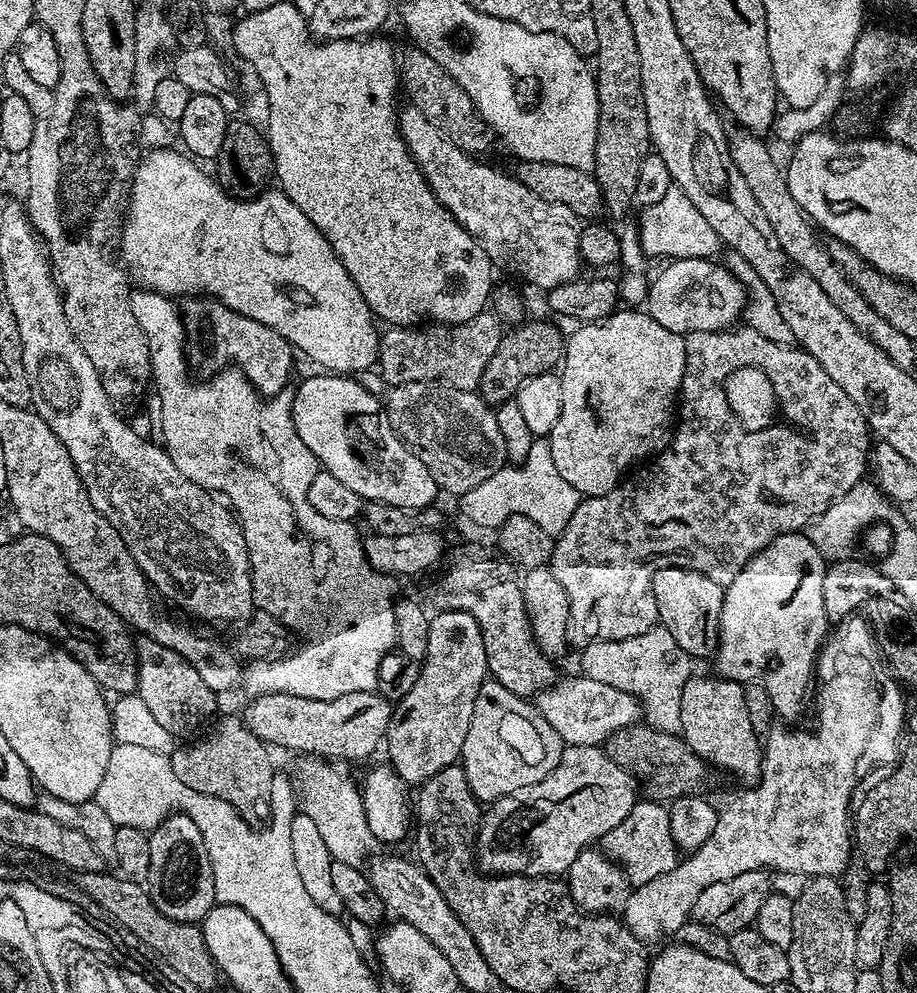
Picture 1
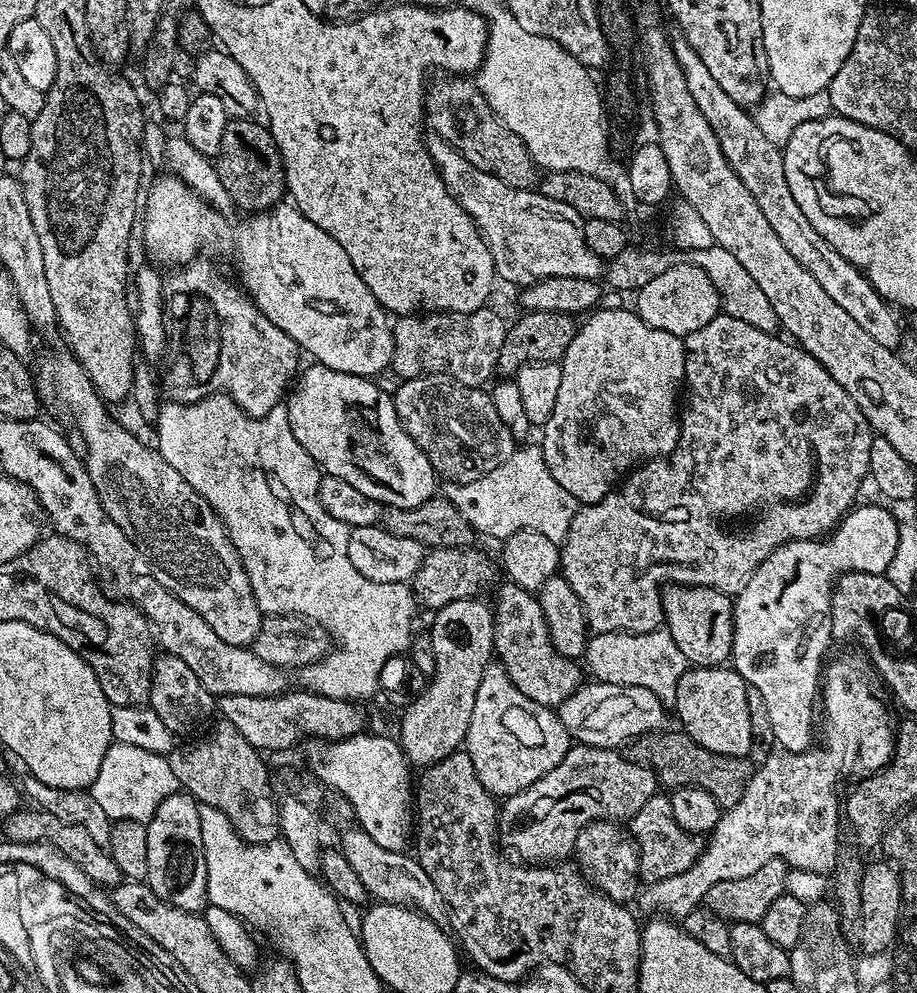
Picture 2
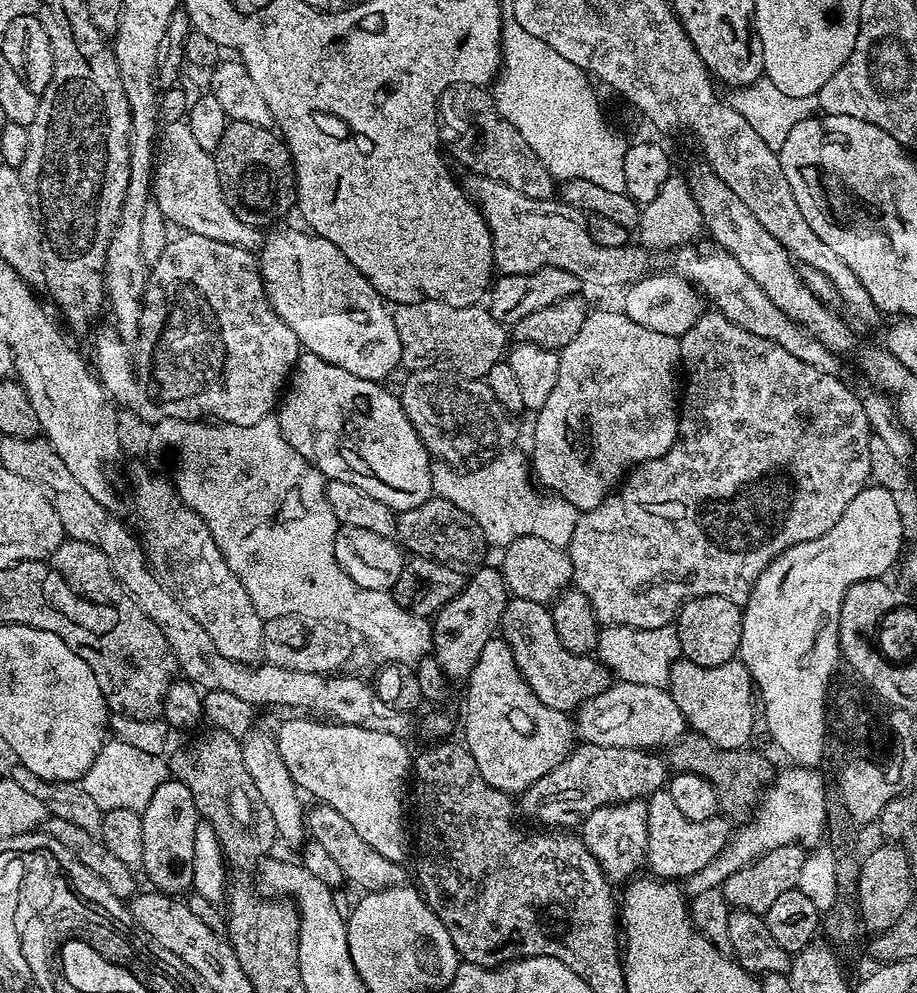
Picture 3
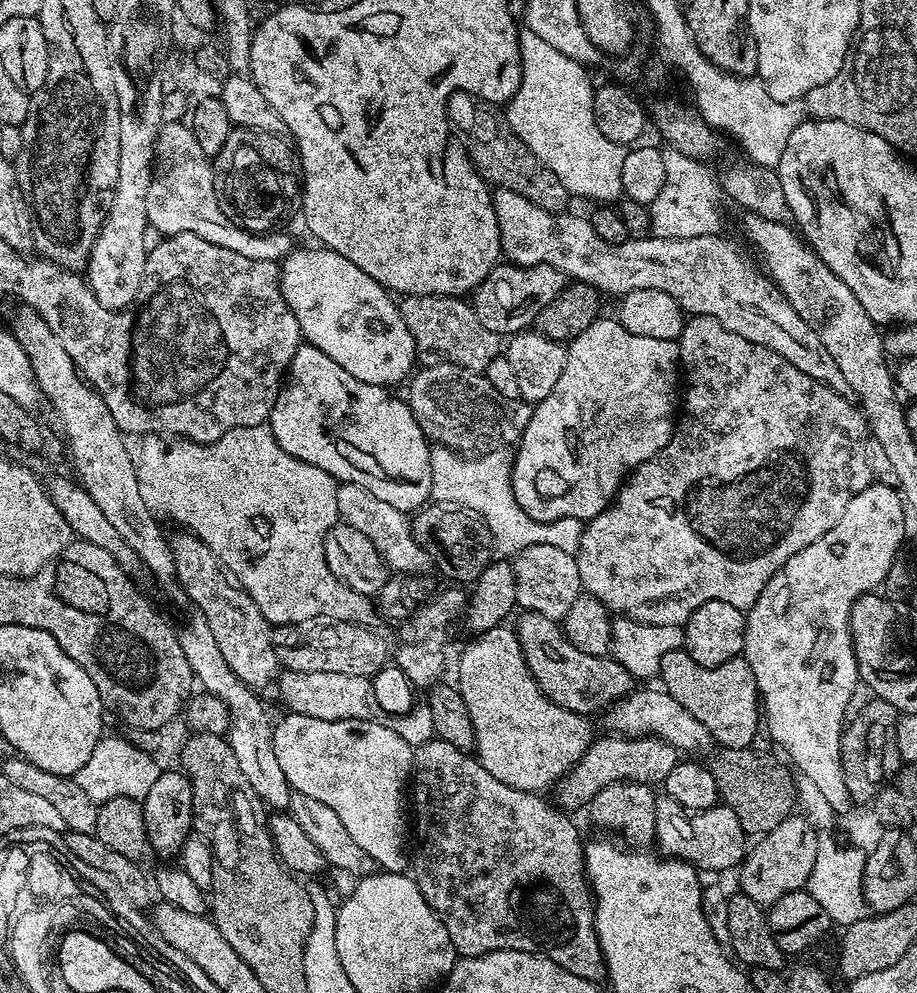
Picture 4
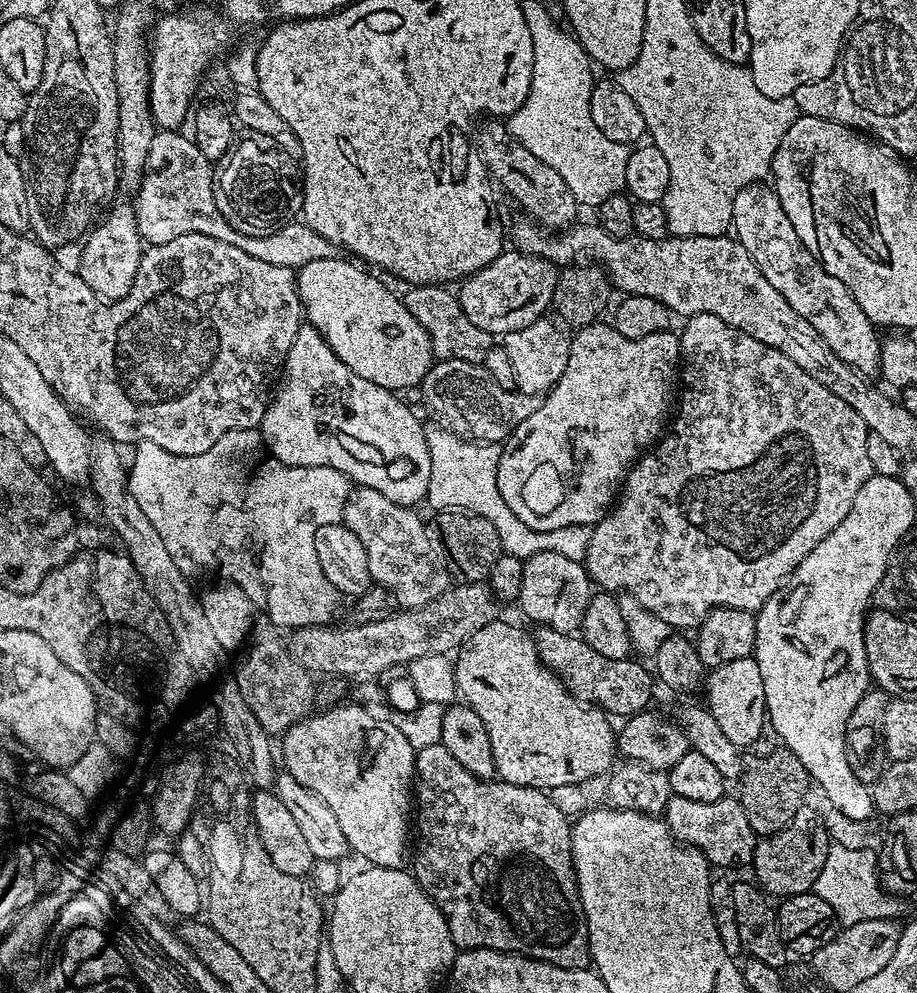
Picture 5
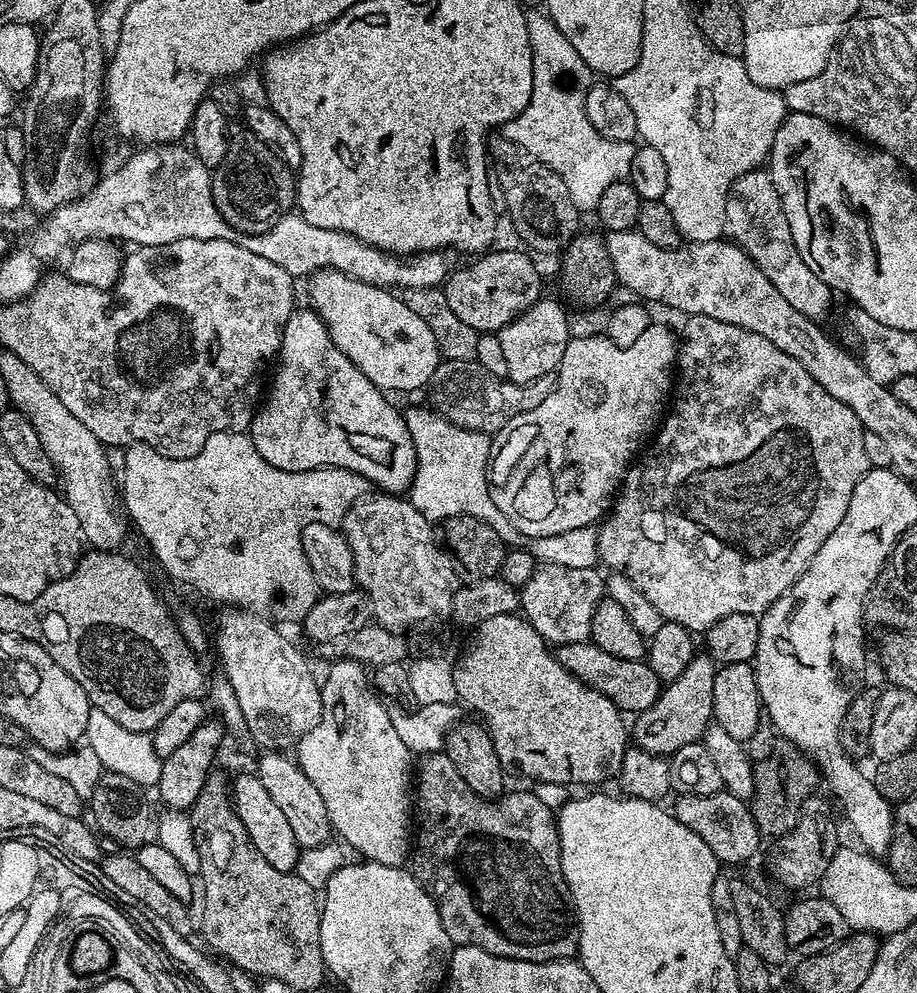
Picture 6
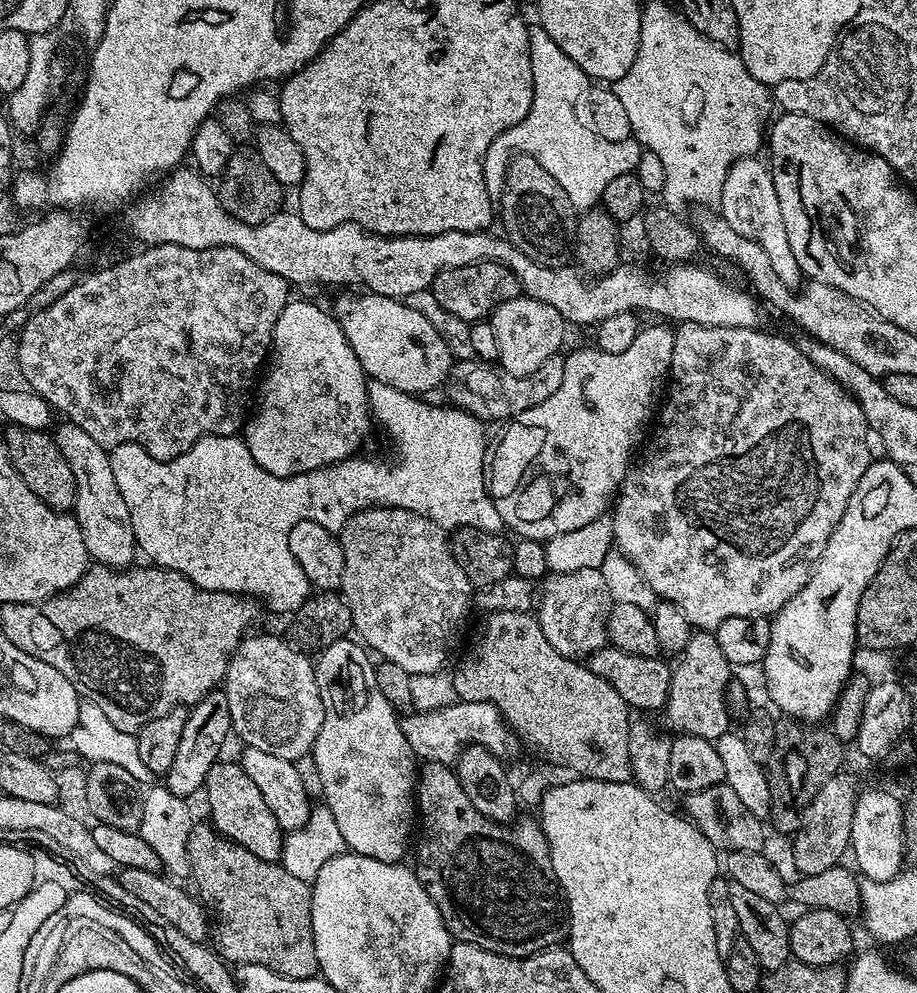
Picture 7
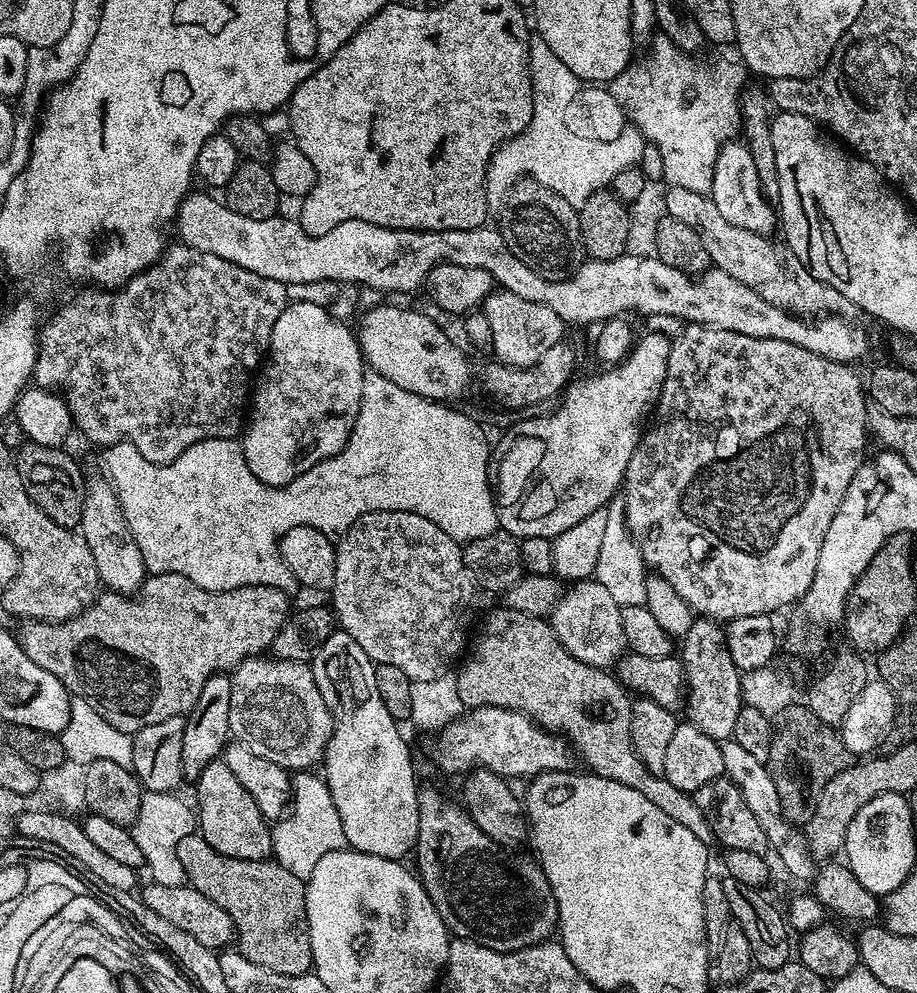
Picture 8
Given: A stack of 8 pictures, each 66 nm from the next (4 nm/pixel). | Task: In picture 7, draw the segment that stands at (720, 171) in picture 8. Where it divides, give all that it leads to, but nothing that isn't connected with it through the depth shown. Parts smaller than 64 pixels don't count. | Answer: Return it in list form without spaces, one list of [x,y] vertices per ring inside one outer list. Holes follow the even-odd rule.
[[[753,155],[743,157],[729,167],[718,203],[718,214],[736,233],[742,234],[742,238],[750,238],[758,242],[762,250],[766,250],[766,258],[770,258],[774,274],[778,274],[784,284],[796,286],[801,283],[802,273],[798,258],[794,258],[794,250],[790,250],[790,238],[786,238],[782,206],[778,206],[778,190],[774,190],[772,170],[765,161],[763,164],[760,158]]]

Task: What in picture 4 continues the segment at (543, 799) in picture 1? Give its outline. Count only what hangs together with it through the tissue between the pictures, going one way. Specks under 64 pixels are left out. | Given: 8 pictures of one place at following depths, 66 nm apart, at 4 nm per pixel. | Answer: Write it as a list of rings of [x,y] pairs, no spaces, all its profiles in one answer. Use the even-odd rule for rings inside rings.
[[[607,735],[601,740],[600,737],[593,739],[592,747],[580,759],[579,764],[555,785],[554,800],[561,809],[573,810],[572,808],[580,808],[583,804],[584,807],[591,805],[593,798],[614,782],[633,780],[639,784],[663,785],[666,774],[670,774],[670,770],[674,770],[674,766],[682,759],[681,753],[673,744],[667,744],[656,736]]]

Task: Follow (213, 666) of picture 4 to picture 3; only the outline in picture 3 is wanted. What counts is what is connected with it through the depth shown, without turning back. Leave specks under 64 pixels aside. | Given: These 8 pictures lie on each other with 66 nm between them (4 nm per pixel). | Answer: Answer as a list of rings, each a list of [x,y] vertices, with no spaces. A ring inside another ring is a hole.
[[[253,727],[252,731],[243,737],[240,745],[242,762],[246,762],[246,770],[249,771],[250,778],[254,778],[254,786],[258,786],[262,802],[266,802],[266,807],[274,814],[279,839],[288,844],[303,845],[306,840],[306,805],[300,801],[301,789],[296,787],[294,778],[290,778],[290,770],[286,770],[282,754],[278,754],[275,735],[260,727]]]

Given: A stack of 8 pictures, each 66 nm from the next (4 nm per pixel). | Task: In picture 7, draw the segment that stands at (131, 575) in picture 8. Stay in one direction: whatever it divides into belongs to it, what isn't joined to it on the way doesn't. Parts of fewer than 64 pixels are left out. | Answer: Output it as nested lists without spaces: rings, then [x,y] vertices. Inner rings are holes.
[[[64,422],[61,425],[54,432],[54,439],[58,450],[62,450],[62,458],[70,462],[70,470],[74,474],[76,497],[72,512],[82,530],[82,542],[86,542],[88,555],[95,563],[123,570],[135,561],[132,559],[138,556],[138,549],[130,510],[126,510],[126,498],[122,498],[122,490],[118,490],[118,482],[114,478],[109,449],[94,442],[94,438],[76,424]]]

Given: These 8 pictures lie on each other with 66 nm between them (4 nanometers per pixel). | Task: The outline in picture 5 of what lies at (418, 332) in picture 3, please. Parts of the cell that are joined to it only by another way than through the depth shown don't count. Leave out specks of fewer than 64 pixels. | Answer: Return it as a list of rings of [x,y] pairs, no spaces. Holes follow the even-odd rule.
[[[418,284],[409,287],[402,299],[406,310],[410,310],[410,314],[418,318],[422,330],[426,330],[436,360],[465,360],[471,364],[479,364],[494,347],[494,338],[486,330],[478,330],[478,326],[474,326],[474,322],[466,318],[459,295],[450,289],[451,287],[438,284]]]

